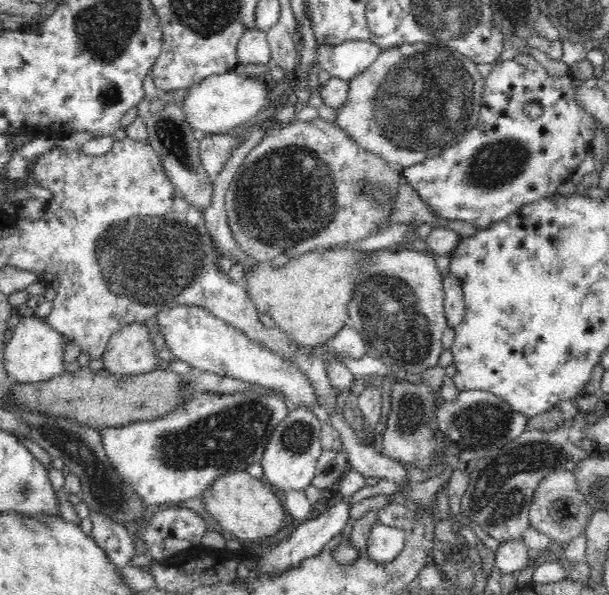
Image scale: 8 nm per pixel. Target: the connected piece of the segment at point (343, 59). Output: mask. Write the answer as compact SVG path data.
M350 40L337 46L317 43L317 64L329 72L330 77L349 80L371 65L382 51L375 43Z

